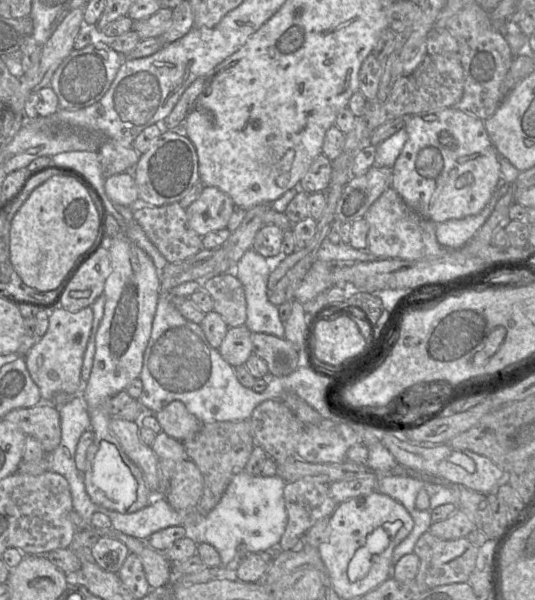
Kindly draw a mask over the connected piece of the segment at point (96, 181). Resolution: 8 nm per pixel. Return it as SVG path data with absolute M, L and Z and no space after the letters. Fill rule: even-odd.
M69 151L58 153L51 157L49 165L72 170L83 177L91 185L100 197L107 197L98 152L91 151Z

